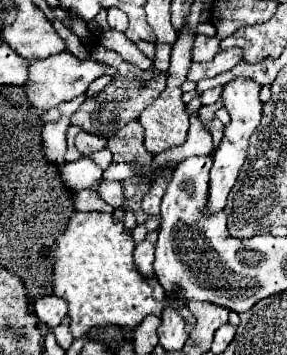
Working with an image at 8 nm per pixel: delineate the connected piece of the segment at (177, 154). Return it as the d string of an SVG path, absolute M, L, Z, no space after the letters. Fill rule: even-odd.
M190 113L190 131L188 131L188 139L176 147L176 149L168 149L166 153L160 153L158 157L154 157L156 165L162 165L166 161L172 163L180 163L190 155L210 155L214 151L214 141L210 131L206 129L206 125L198 119L198 113Z

